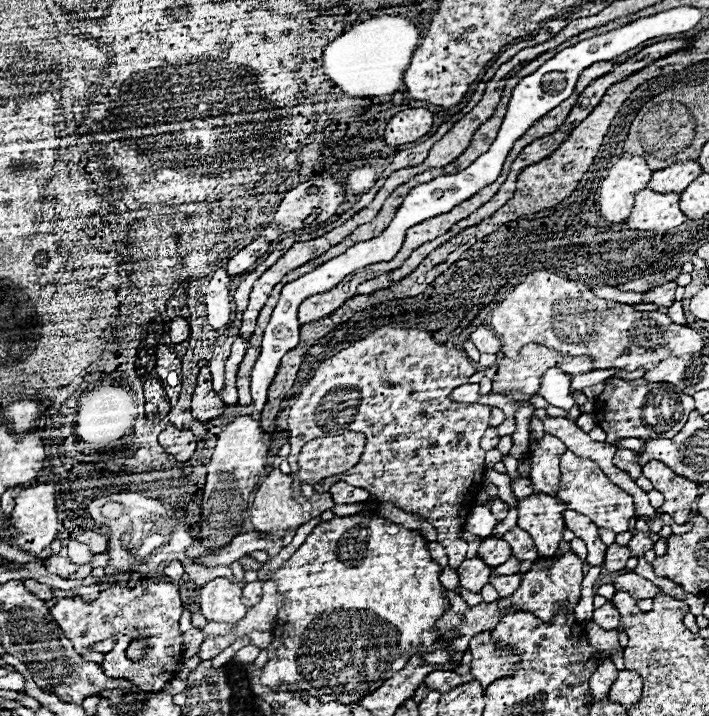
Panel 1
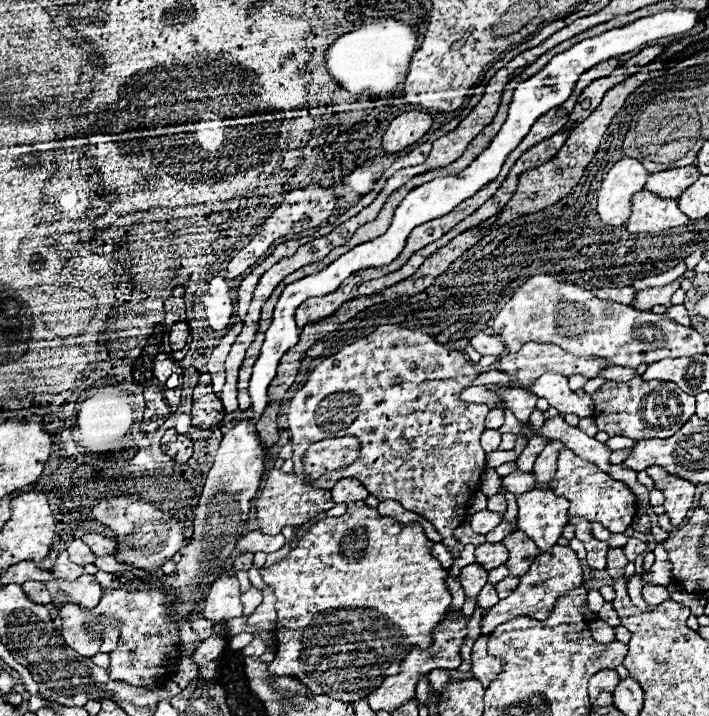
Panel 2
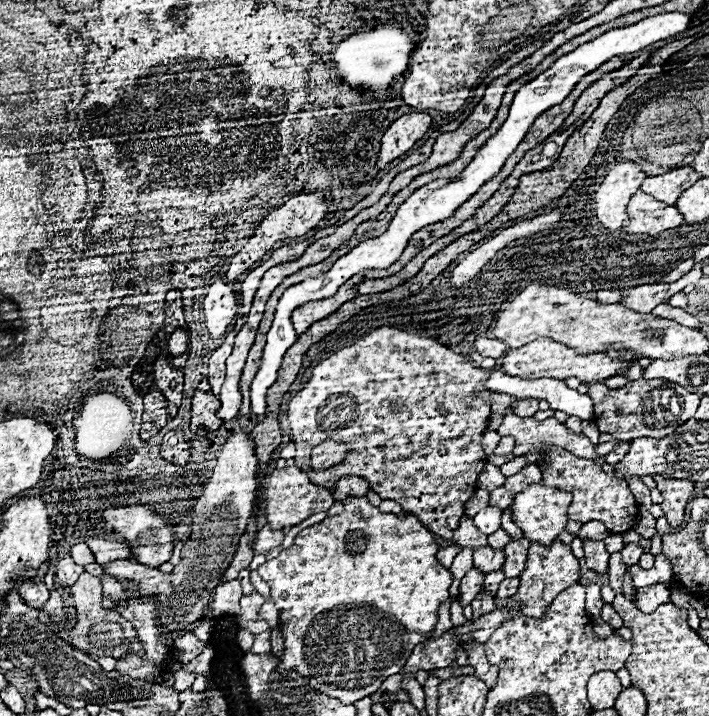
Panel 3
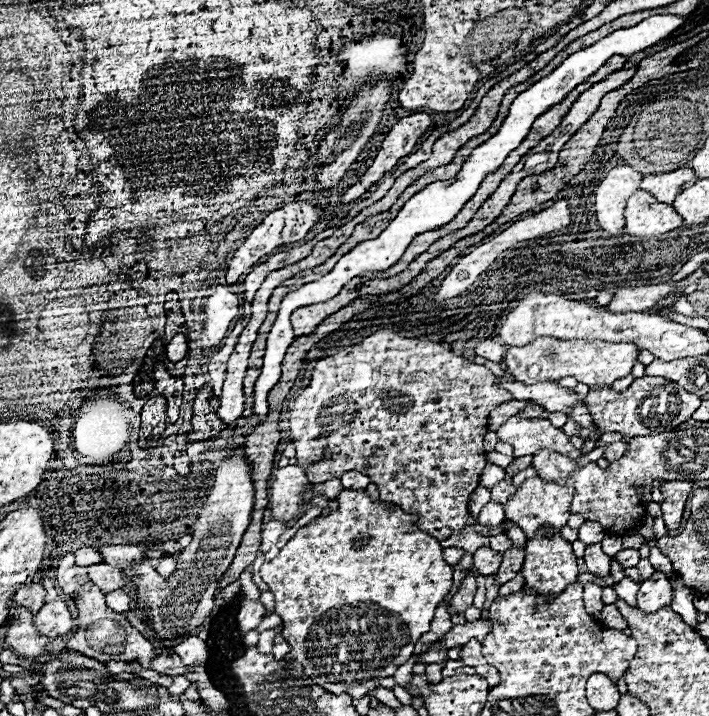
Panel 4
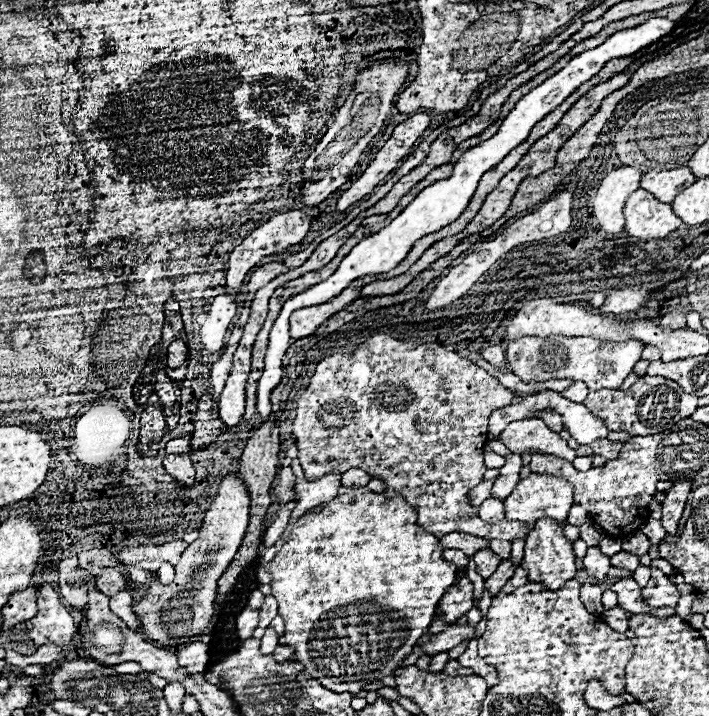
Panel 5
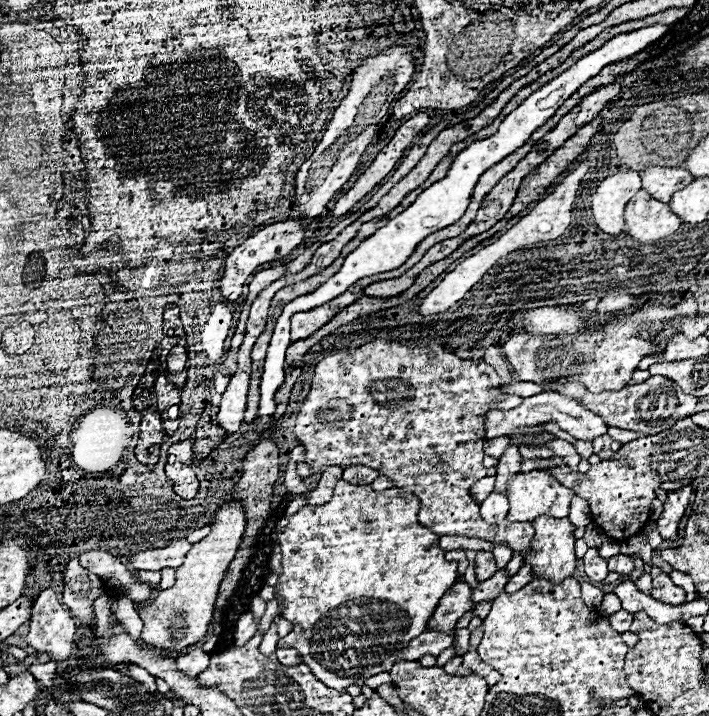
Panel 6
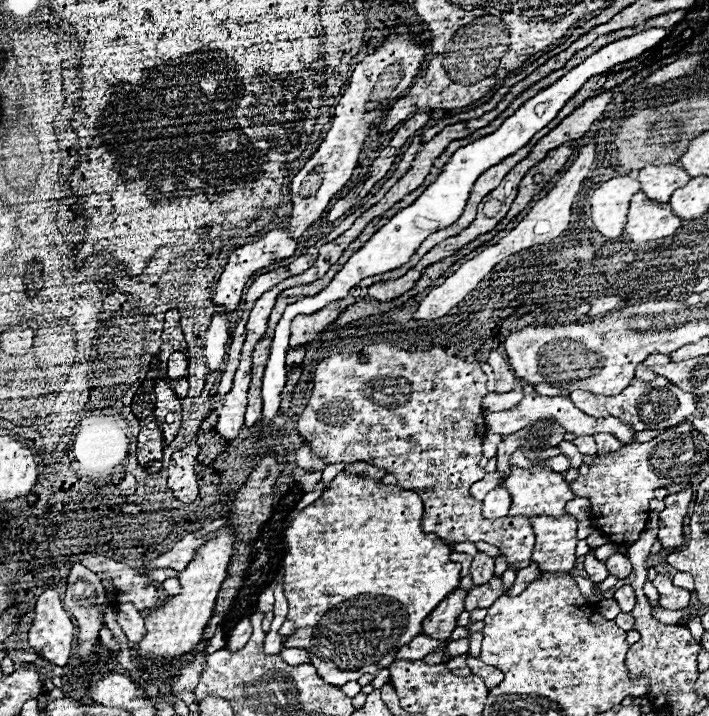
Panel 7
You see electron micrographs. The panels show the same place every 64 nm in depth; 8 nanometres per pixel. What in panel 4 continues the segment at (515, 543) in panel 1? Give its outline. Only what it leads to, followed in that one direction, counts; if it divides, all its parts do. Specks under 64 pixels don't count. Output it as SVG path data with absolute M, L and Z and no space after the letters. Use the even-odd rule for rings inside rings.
M508 548L504 552L504 560L502 560L502 566L500 570L496 572L496 578L498 578L498 584L504 584L506 580L512 580L520 570L522 570L522 564L524 564L524 548Z

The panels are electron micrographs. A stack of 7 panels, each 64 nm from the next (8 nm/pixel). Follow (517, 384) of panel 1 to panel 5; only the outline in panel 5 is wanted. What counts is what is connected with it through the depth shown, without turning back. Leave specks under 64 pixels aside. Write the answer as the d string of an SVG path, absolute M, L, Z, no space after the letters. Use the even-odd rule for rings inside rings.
M526 336L516 342L508 342L506 360L510 370L522 382L546 382L552 378L572 378L582 380L590 390L612 388L616 390L628 374L632 374L634 364L640 360L644 344L638 340L626 340L618 344L610 344L594 338L566 338L566 336Z

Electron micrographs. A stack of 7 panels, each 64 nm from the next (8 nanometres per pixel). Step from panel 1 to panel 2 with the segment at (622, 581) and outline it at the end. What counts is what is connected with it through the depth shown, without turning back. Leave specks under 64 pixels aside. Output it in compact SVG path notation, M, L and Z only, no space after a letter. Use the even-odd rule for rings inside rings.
M644 584L642 597L645 602L650 602L654 606L654 604L660 604L662 600L668 600L668 590L664 586L658 586L658 584Z

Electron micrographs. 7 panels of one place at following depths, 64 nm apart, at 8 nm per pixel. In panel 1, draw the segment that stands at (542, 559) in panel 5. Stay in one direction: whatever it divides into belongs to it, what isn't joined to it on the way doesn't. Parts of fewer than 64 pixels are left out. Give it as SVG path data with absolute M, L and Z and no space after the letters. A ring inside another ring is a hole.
M568 550L556 562L544 560L540 564L536 564L530 572L526 572L518 592L514 592L508 598L502 598L498 608L508 608L508 612L528 610L534 616L538 616L540 620L550 622L550 620L554 620L554 616L560 610L568 610L570 612L570 608L576 606L576 602L580 598L580 590L582 590L582 578L584 578L582 560L578 556L574 556L574 552Z

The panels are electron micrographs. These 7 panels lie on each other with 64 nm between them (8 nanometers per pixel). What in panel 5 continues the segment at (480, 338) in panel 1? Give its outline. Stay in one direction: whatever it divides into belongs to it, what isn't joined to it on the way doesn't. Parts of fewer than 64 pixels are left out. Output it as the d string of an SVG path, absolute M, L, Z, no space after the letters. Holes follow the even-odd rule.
M488 344L480 350L480 356L484 360L488 360L490 364L498 366L498 368L504 368L504 346L498 346L498 344Z

